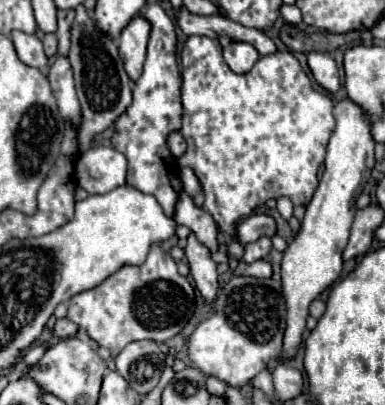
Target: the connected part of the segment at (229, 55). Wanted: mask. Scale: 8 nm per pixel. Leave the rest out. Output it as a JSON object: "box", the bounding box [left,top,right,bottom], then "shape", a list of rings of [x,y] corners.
{"box":[224,42,260,74],"shape":[[[232,42],[230,46],[224,48],[226,64],[238,74],[248,72],[256,64],[258,58],[260,58],[258,50],[252,44],[246,44],[246,42]]]}

